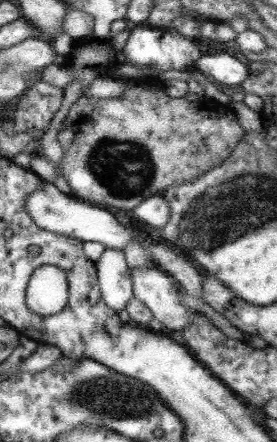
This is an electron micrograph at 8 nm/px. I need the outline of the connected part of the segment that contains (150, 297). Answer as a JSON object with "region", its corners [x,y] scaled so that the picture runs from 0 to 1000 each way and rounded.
{"region":[[[469,606],[466,620],[480,672],[592,742],[643,751],[704,724],[711,706],[664,697],[643,645],[578,606]]]}

